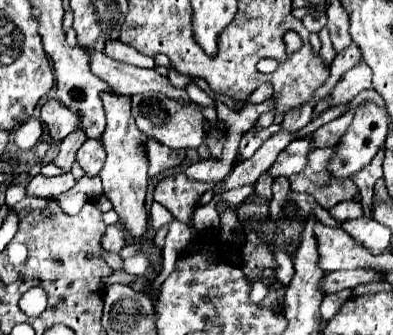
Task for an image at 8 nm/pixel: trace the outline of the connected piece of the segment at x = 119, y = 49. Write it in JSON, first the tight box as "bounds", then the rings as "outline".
{"bounds":[106,39,156,69],"outline":[[[110,39],[106,43],[106,55],[116,59],[116,61],[122,61],[122,63],[130,63],[130,65],[136,65],[136,67],[146,67],[146,69],[154,69],[156,67],[156,61],[152,57],[144,57],[140,55],[136,49],[124,45],[122,41],[118,39]]]}

